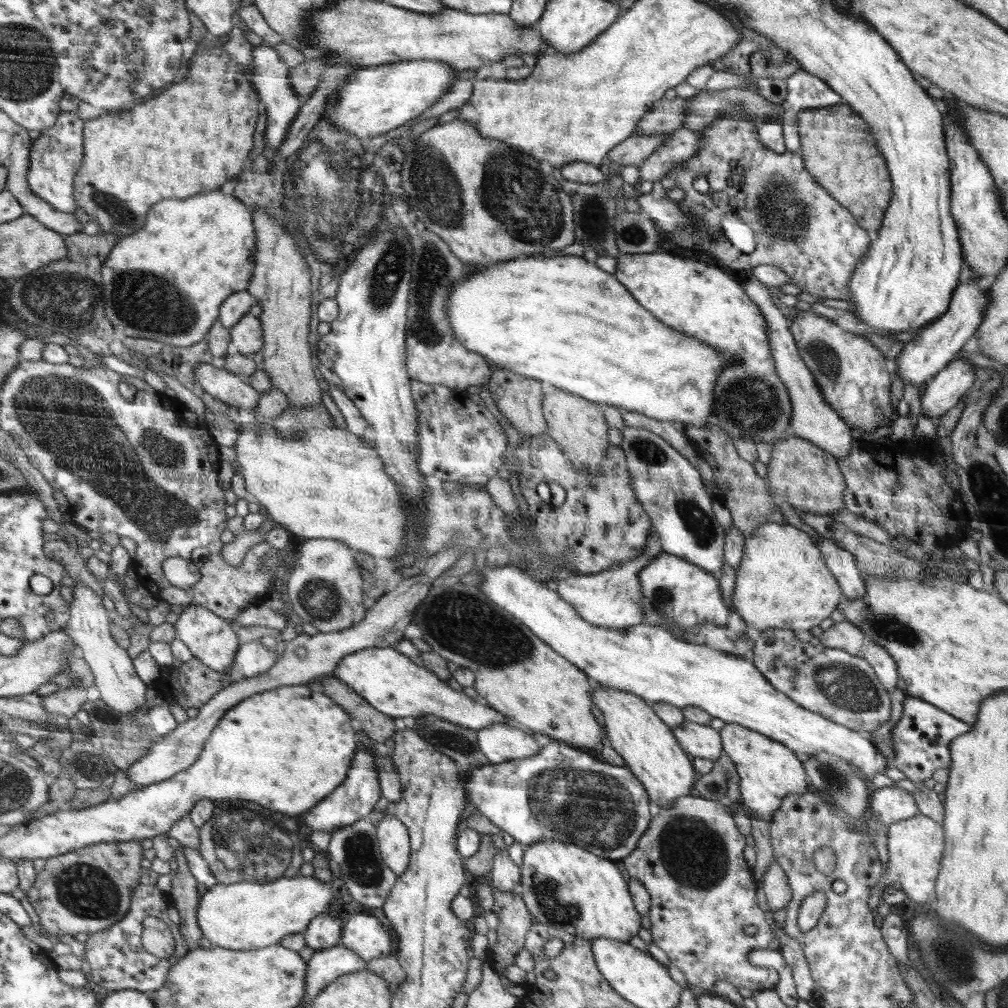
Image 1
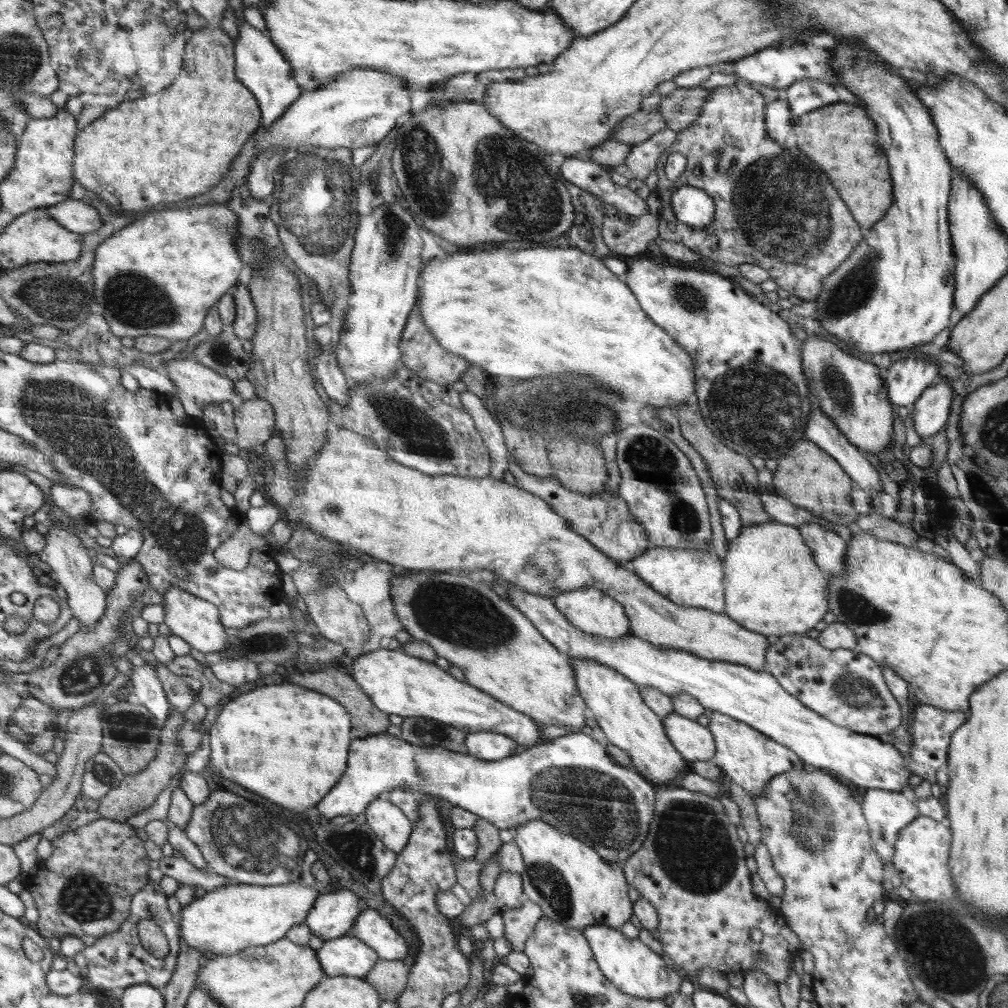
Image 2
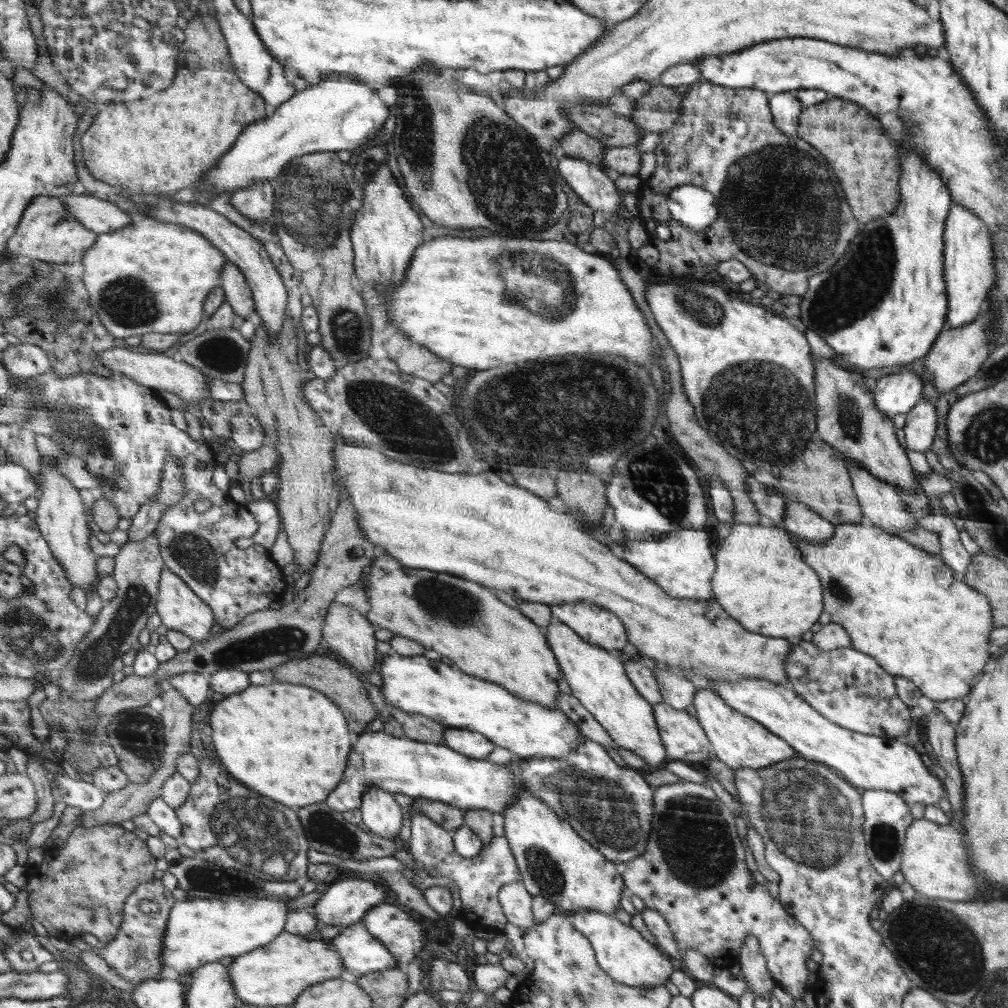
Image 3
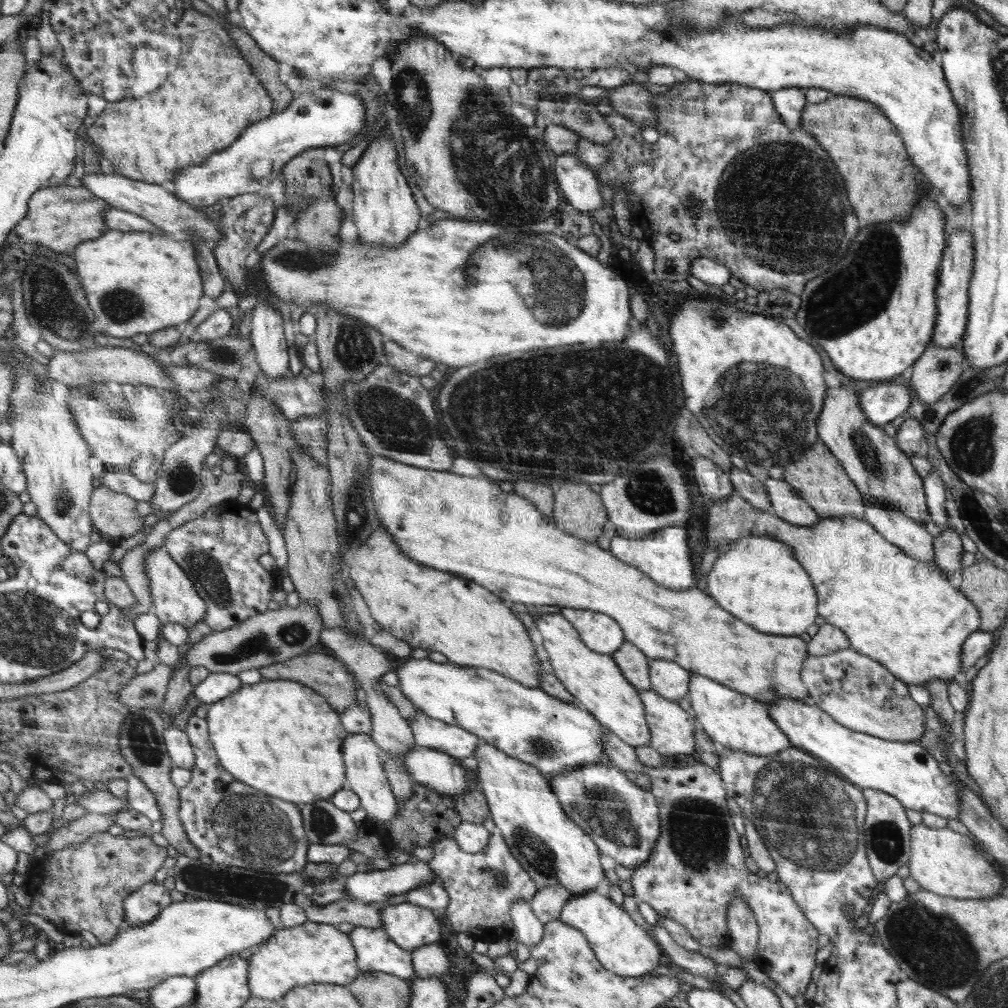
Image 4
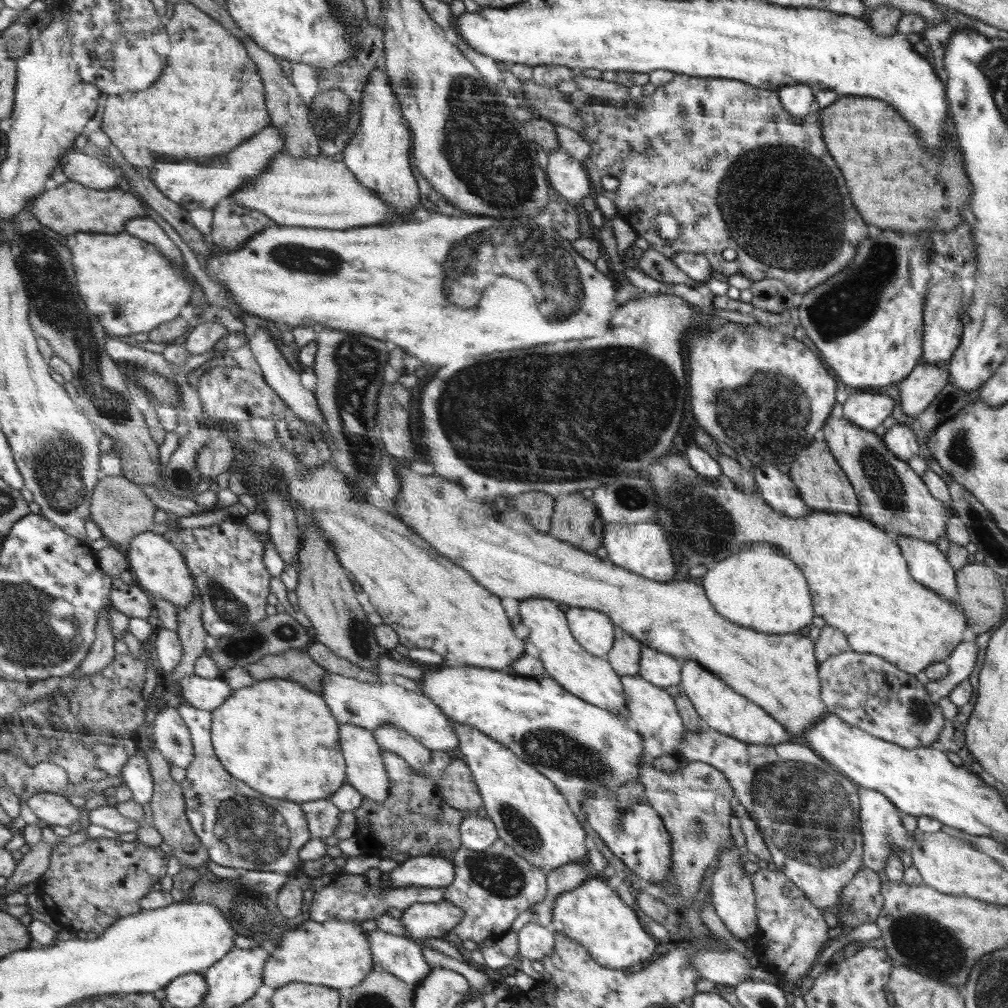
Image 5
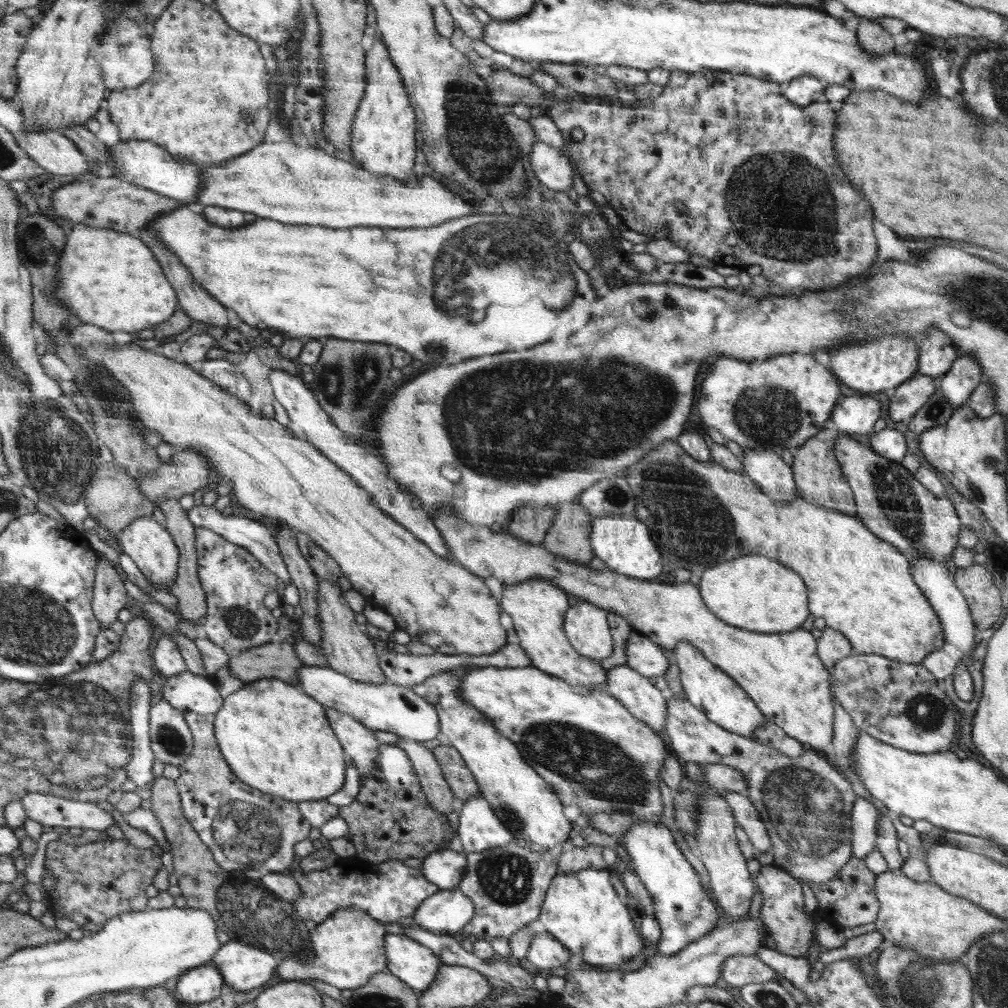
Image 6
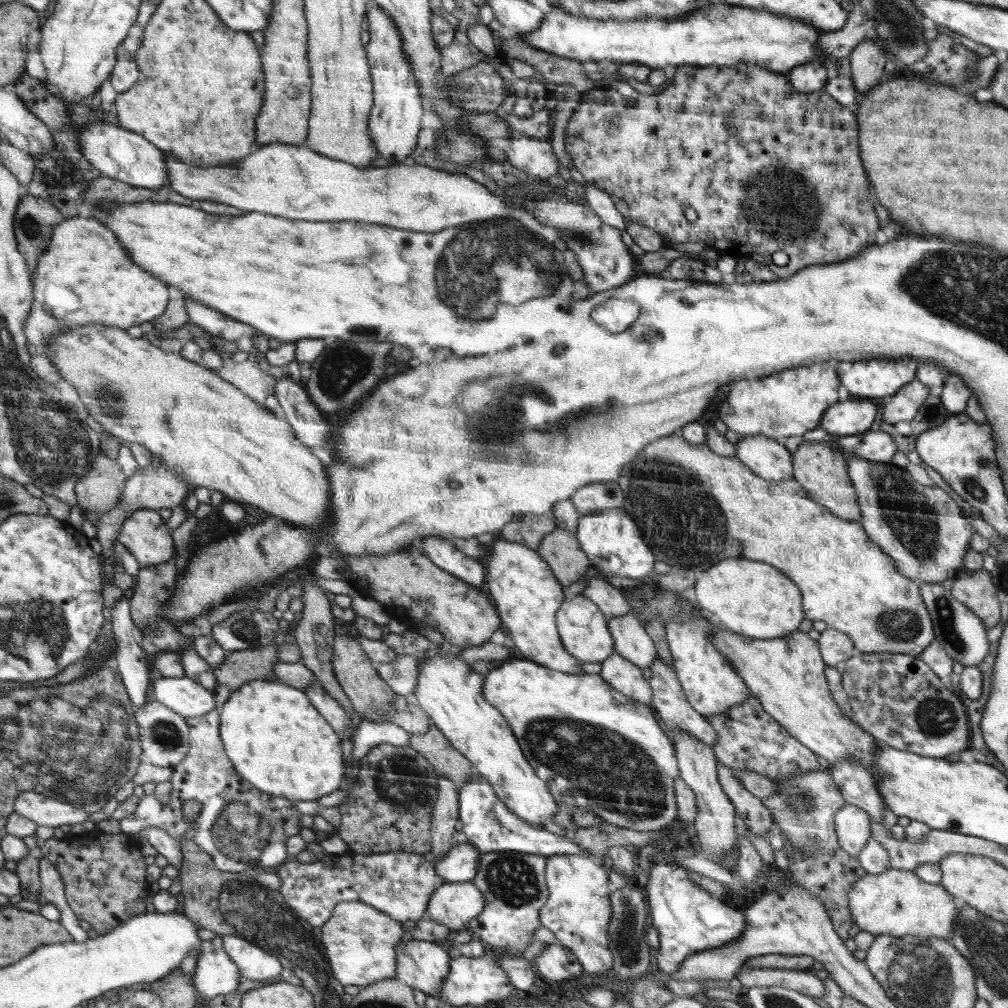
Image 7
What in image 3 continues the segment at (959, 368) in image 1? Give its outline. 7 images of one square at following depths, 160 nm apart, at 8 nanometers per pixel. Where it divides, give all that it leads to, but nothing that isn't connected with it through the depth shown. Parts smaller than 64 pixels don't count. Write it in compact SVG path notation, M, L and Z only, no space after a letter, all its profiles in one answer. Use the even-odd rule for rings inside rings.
M920 399L910 411L906 413L905 432L906 449L922 452L934 446L938 430L936 407L931 400Z

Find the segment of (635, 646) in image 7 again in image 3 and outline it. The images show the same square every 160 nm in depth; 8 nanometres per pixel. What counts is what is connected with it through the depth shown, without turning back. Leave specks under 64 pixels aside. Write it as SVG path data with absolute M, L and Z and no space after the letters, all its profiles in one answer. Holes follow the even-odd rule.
M658 667L654 675L660 684L664 703L683 711L694 703L696 688L680 672Z

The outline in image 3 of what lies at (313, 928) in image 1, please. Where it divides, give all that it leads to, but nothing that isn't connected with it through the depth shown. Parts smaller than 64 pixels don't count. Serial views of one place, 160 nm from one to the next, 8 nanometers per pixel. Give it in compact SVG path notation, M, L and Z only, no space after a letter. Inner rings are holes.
M348 878L333 882L321 890L320 898L313 906L314 916L320 925L344 926L356 924L366 910L386 900L388 883L366 879Z

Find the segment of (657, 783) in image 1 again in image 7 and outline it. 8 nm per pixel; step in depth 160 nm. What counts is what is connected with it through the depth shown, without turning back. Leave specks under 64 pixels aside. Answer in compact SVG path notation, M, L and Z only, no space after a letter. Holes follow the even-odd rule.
M497 537L494 543L490 544L490 556L484 560L484 566L488 592L499 607L505 632L514 641L522 656L560 672L584 674L581 669L584 662L567 651L559 635L555 616L566 602L564 585L554 575L547 561L527 545Z

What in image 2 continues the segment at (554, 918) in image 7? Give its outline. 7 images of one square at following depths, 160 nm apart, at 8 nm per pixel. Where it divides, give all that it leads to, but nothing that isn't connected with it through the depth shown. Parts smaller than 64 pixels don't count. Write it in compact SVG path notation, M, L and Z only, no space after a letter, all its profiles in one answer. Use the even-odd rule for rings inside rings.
M596 926L584 928L582 931L588 944L594 950L595 960L604 976L612 981L623 993L648 1000L664 999L668 994L675 996L679 993L682 984L682 976L679 969L670 970L664 960L652 952L646 944L639 939L626 938L620 930L608 928L608 926Z

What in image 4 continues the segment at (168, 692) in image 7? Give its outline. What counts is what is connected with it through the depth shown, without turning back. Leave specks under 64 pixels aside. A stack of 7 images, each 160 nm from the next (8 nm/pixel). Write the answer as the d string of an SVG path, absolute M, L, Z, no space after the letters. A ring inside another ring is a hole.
M216 672L210 673L200 684L193 687L193 693L205 704L211 704L230 696L233 692L240 690L242 686L237 675Z

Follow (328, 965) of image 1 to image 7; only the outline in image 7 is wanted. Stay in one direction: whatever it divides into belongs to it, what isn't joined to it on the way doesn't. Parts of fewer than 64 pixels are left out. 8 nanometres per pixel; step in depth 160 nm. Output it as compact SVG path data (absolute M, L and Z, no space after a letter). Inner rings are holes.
M426 940L401 942L395 978L412 988L436 996L450 974L451 957L442 946Z

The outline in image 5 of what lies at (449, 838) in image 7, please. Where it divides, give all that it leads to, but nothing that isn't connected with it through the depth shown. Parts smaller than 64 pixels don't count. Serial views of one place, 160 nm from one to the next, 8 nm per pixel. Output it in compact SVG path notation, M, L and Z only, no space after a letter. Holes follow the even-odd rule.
M385 724L374 730L373 735L382 752L395 752L411 764L420 776L425 776L422 770L430 764L431 749L420 744L411 733L404 732L404 729L398 728L395 724Z

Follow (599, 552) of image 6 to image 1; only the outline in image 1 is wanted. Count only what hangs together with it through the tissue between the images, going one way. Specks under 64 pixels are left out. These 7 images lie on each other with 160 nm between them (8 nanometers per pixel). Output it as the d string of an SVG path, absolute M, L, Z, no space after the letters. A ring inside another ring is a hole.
M660 554L640 572L643 597L646 605L658 609L667 619L669 624L680 630L691 629L700 623L714 623L726 626L728 608L720 594L718 581L712 573L701 569L699 566L685 561L679 556Z

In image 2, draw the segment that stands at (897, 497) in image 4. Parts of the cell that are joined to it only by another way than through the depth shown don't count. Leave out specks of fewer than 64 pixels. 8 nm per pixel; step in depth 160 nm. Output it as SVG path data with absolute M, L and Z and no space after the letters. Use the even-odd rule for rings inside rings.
M808 336L801 348L808 391L819 401L819 408L860 453L884 453L890 438L893 438L892 408L887 384L880 378L880 368L873 362L846 354L820 337Z

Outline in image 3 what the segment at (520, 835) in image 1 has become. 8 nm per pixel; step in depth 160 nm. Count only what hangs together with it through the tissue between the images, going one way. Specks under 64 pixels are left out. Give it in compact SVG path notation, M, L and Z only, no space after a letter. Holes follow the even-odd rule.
M384 731L362 733L357 737L356 752L352 752L352 760L348 760L348 776L343 776L344 784L335 788L336 792L332 792L332 796L328 796L328 800L324 802L328 808L340 813L360 809L363 796L368 792L367 788L375 786L393 795L403 794L414 799L420 797L443 801L466 810L488 810L492 814L502 814L520 798L522 792L528 792L554 809L560 820L566 821L580 837L599 849L608 860L626 864L630 860L637 860L646 849L651 830L652 788L634 770L620 768L602 747L598 741L585 738L574 752L560 758L531 756L513 758L510 763L496 764L487 759L468 757L444 744L417 741L404 735L392 736Z

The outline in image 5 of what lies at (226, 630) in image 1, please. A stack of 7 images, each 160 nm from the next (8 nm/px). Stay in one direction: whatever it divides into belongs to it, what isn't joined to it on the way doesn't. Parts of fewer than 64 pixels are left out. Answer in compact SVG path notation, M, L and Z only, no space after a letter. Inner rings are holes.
M156 529L143 532L132 539L129 547L130 571L136 581L158 600L170 600L177 610L195 602L197 589L178 545L166 540Z

